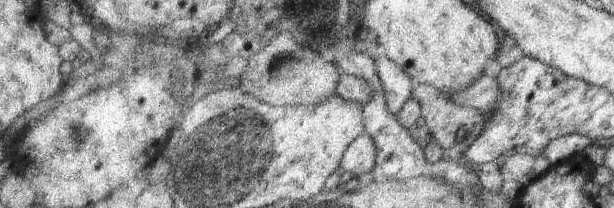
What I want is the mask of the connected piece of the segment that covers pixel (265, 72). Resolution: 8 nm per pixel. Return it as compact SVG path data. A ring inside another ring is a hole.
M281 32L281 36L273 38L273 44L268 44L248 59L248 65L241 75L241 86L246 93L272 105L316 105L336 94L340 74L340 69L327 64L321 56L315 56L315 52L299 48L290 32Z

